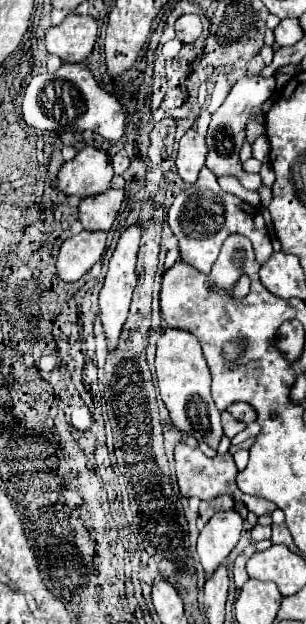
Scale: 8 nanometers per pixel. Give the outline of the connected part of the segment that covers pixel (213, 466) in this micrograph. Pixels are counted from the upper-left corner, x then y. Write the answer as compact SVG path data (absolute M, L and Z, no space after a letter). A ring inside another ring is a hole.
M178 444L174 450L174 462L176 462L176 478L178 478L178 486L180 486L180 494L182 498L200 498L200 500L214 500L218 496L230 496L236 502L244 502L246 508L250 512L254 512L256 516L264 516L264 514L272 514L276 510L276 506L264 498L256 498L250 494L242 494L236 488L236 480L234 474L238 474L234 460L230 454L216 454L214 458L206 458L200 448L190 448L186 444Z

